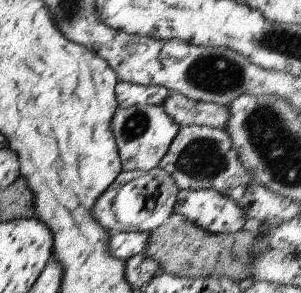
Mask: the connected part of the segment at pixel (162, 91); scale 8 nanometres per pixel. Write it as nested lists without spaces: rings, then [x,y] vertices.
[[[126,81],[115,84],[117,106],[125,109],[136,105],[160,105],[169,95],[170,90],[158,85],[133,85]]]

